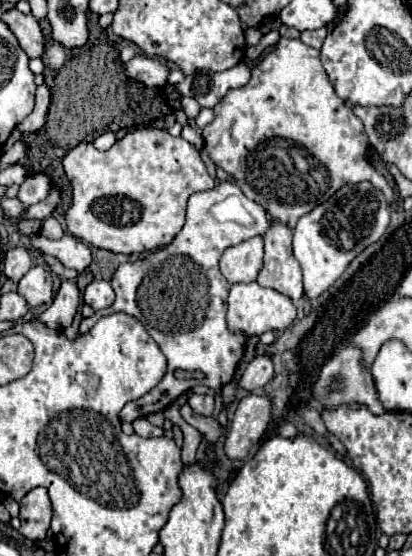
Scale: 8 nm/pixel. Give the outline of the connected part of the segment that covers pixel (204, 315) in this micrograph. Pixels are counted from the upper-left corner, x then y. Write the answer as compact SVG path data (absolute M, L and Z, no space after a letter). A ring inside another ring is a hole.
M222 181L214 189L194 193L188 199L186 223L170 245L150 251L146 257L116 269L112 279L116 301L108 309L96 311L92 317L82 319L80 335L88 333L100 317L122 311L136 317L144 325L148 335L168 359L168 371L164 379L144 397L126 403L120 411L122 421L132 423L138 417L164 411L174 399L196 385L206 385L218 393L226 383L232 381L236 365L244 357L246 339L238 333L230 333L226 327L226 301L230 283L222 277L218 261L224 249L250 237L264 235L268 225L270 221L266 219L262 205L248 199L236 183ZM216 203L220 203L220 221L212 213ZM194 371L200 373L192 375Z

